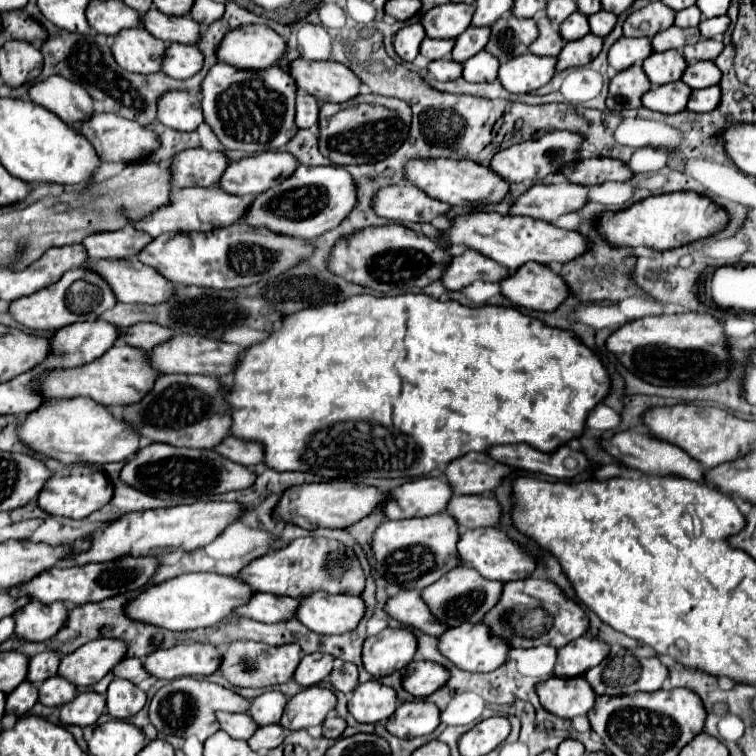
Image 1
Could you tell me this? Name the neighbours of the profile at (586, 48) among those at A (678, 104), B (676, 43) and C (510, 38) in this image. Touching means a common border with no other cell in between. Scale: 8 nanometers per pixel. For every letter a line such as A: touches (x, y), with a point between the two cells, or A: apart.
A: apart
B: apart
C: apart

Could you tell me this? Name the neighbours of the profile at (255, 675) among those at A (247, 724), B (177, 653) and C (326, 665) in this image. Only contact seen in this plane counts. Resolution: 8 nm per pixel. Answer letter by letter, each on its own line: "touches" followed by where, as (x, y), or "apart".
A: apart
B: touches (220, 661)
C: touches (296, 666)

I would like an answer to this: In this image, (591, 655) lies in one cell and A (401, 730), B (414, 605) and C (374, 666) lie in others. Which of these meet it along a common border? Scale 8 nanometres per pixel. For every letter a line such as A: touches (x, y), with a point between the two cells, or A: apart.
A: apart
B: apart
C: apart

